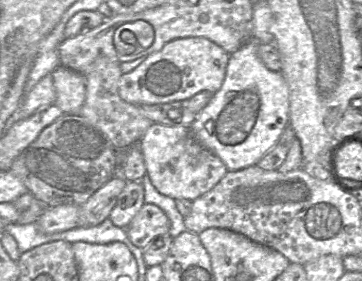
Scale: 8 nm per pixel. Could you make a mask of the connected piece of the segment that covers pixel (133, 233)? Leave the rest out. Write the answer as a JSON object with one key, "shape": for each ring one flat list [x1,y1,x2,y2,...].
{"shape":[[145,203,125,228,128,238,142,250,156,237,169,234,171,221,155,204]]}

